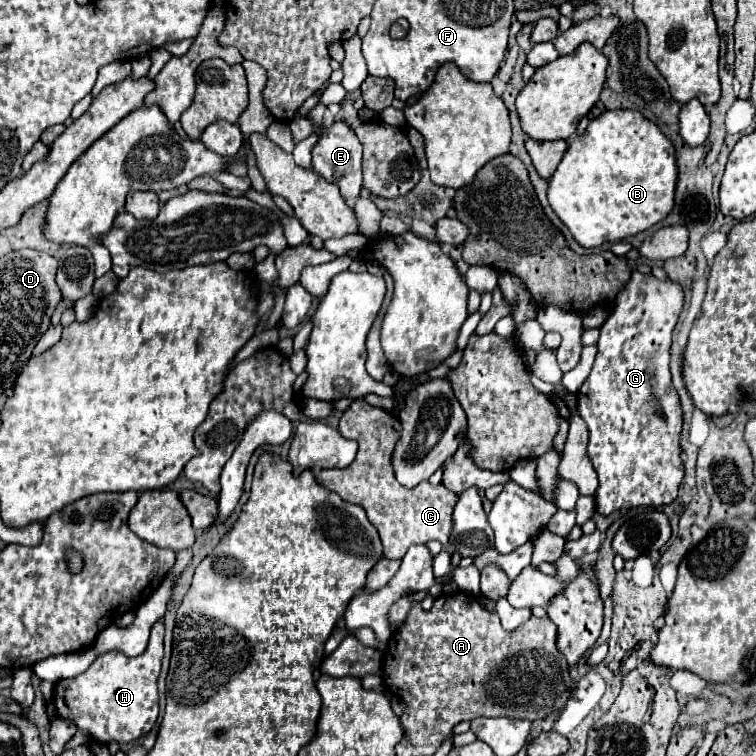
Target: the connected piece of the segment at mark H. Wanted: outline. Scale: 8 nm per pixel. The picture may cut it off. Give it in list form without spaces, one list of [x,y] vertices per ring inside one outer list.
[[[164,624],[152,626],[148,648],[140,656],[124,656],[122,652],[106,652],[76,678],[60,680],[54,686],[54,706],[60,718],[70,718],[78,728],[88,730],[100,744],[132,742],[146,736],[158,718],[158,688],[156,680],[164,656],[162,648]]]

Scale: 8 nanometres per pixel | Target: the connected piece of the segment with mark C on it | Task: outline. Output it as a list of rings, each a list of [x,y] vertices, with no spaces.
[[[364,398],[354,400],[352,406],[342,414],[340,426],[342,436],[348,436],[358,442],[358,454],[356,460],[348,468],[332,468],[322,470],[316,474],[316,480],[340,494],[344,500],[352,504],[360,504],[368,520],[376,526],[380,540],[384,544],[384,556],[402,560],[404,552],[408,552],[414,544],[426,544],[430,540],[442,542],[443,547],[449,546],[450,534],[452,534],[452,512],[458,500],[456,492],[450,492],[444,484],[432,486],[430,482],[422,482],[420,486],[408,490],[404,488],[392,468],[392,452],[396,442],[400,440],[402,424],[400,420],[386,410],[374,408],[364,402]]]

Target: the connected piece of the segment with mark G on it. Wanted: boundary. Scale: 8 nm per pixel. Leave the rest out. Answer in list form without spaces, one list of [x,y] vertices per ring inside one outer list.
[[[638,270],[632,272],[630,282],[624,286],[624,290],[616,296],[616,308],[614,314],[604,322],[604,326],[600,328],[600,340],[598,340],[598,354],[596,354],[596,362],[592,366],[590,376],[586,378],[586,382],[582,384],[582,388],[578,390],[578,412],[584,418],[584,422],[588,424],[588,432],[590,432],[590,442],[588,442],[588,458],[598,474],[598,492],[596,492],[596,510],[604,516],[608,516],[614,510],[622,510],[622,508],[634,508],[634,506],[666,506],[672,504],[678,496],[678,488],[680,482],[684,480],[684,462],[680,458],[682,448],[680,448],[680,432],[682,432],[682,406],[680,398],[672,386],[672,378],[670,378],[670,344],[672,344],[672,330],[676,326],[676,320],[680,316],[682,304],[684,304],[684,292],[682,286],[670,278],[658,280],[652,274],[640,274]]]

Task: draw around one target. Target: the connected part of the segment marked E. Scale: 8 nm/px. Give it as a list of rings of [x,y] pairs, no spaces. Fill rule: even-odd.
[[[342,118],[336,120],[330,126],[330,130],[324,136],[320,136],[318,144],[312,150],[312,166],[328,182],[336,184],[346,200],[358,198],[358,194],[362,190],[362,144],[356,138],[354,130],[346,124],[346,120],[342,120]]]

